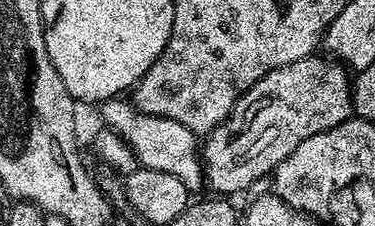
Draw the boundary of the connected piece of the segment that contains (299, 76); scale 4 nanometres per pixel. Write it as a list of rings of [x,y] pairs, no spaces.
[[[312,56],[302,58],[293,64],[285,64],[281,68],[273,68],[257,84],[253,84],[237,100],[233,112],[223,125],[213,128],[201,142],[203,160],[203,177],[208,187],[212,186],[219,196],[232,196],[238,190],[250,191],[255,183],[267,177],[271,171],[281,164],[301,144],[301,140],[309,140],[309,136],[317,136],[317,132],[325,132],[329,128],[337,128],[337,124],[347,121],[353,114],[353,78],[348,67],[330,57]]]

